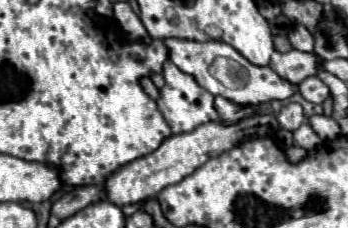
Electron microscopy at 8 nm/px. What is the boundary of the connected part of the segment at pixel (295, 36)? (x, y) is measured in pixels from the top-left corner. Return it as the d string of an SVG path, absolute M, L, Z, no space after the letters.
M295 25L289 33L289 43L293 49L297 51L307 51L307 53L315 53L313 51L313 37L311 33L307 31L307 27L303 25Z

